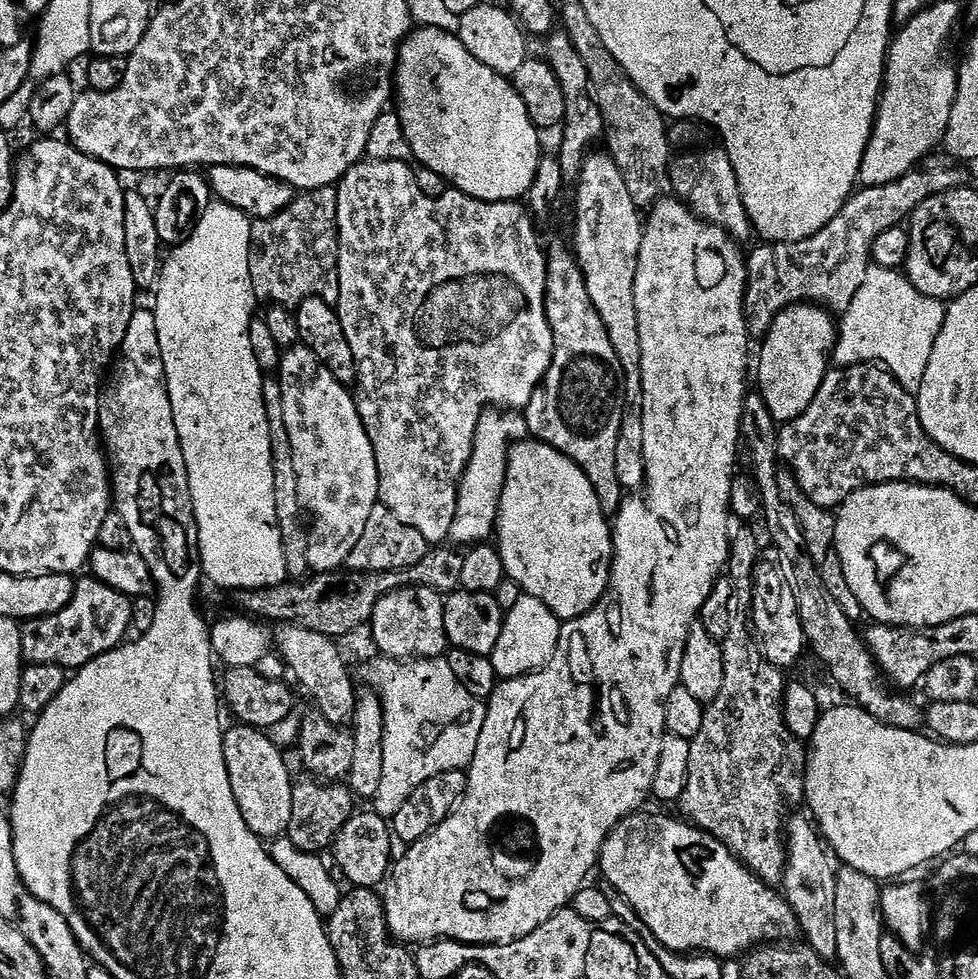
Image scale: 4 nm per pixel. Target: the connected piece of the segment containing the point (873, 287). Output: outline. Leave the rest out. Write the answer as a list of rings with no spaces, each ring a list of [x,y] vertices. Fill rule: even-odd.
[[[869,267],[862,286],[858,286],[858,294],[854,294],[854,302],[850,302],[839,321],[835,363],[851,366],[871,362],[883,366],[907,392],[919,393],[928,353],[934,350],[945,311],[941,301],[919,292],[907,275],[897,269]]]

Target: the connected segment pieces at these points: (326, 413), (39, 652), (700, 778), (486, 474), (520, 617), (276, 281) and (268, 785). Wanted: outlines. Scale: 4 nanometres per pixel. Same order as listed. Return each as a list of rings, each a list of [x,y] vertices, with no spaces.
[[[295,346],[280,357],[278,381],[281,386],[282,411],[286,433],[292,451],[294,474],[297,476],[297,500],[305,513],[312,515],[307,529],[309,546],[306,549],[308,567],[313,573],[343,569],[350,558],[350,550],[362,538],[370,510],[378,506],[378,476],[366,430],[360,421],[353,393],[339,384],[330,370],[321,364],[310,349]]]
[[[87,579],[76,580],[76,593],[72,595],[72,600],[66,606],[66,610],[27,621],[21,627],[21,654],[28,664],[57,664],[59,668],[65,670],[79,670],[86,667],[94,658],[112,652],[125,643],[132,623],[133,601],[129,597],[123,596],[121,592],[108,588],[100,580]]]
[[[737,611],[736,616],[732,619],[730,634],[722,641],[724,650],[724,677],[722,678],[722,688],[718,690],[718,696],[714,698],[711,704],[704,709],[702,718],[702,730],[690,741],[690,762],[688,763],[688,773],[686,774],[686,786],[682,790],[678,801],[680,807],[679,815],[687,823],[697,827],[702,832],[728,847],[732,855],[740,861],[744,867],[748,868],[753,875],[757,876],[762,883],[769,886],[776,886],[784,879],[784,854],[786,851],[786,840],[782,833],[786,828],[786,813],[789,811],[788,804],[801,803],[804,800],[804,765],[806,763],[806,752],[802,747],[801,741],[795,740],[790,734],[790,730],[784,725],[784,709],[782,707],[784,686],[786,683],[785,673],[781,669],[775,668],[768,664],[764,658],[763,652],[760,651],[757,641],[754,639],[753,629],[750,627],[750,616],[747,611]]]
[[[488,410],[481,416],[474,434],[470,460],[460,479],[460,489],[456,491],[456,509],[448,535],[453,545],[475,546],[485,543],[493,535],[500,494],[504,489],[504,474],[508,467],[508,450],[528,435],[528,422],[523,415]]]
[[[521,594],[518,598],[518,602],[514,602],[514,610],[504,613],[502,634],[498,634],[498,642],[494,646],[490,657],[497,677],[499,677],[501,681],[517,680],[519,676],[528,676],[531,672],[539,672],[540,669],[545,668],[550,662],[554,650],[558,646],[561,623],[558,617],[556,617],[546,605],[542,602],[538,602],[538,598]]]
[[[315,188],[312,192],[297,195],[290,206],[283,208],[265,220],[257,220],[252,225],[252,245],[250,246],[250,278],[255,299],[269,300],[269,305],[279,305],[284,309],[295,309],[297,304],[312,296],[323,297],[338,290],[336,277],[336,188]]]
[[[236,724],[224,732],[223,760],[228,782],[244,824],[261,840],[281,837],[289,826],[292,809],[292,776],[271,737],[261,729]]]

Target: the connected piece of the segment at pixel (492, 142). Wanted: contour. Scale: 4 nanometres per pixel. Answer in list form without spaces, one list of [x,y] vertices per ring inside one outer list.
[[[417,27],[415,30],[409,31],[408,35],[404,37],[403,43],[400,44],[398,55],[394,60],[394,100],[400,103],[398,124],[399,127],[404,127],[404,140],[408,143],[409,150],[416,155],[417,161],[415,163],[417,165],[426,167],[434,174],[438,174],[440,179],[451,185],[455,191],[464,192],[475,200],[502,202],[503,200],[519,201],[521,198],[527,197],[542,155],[542,149],[540,149],[541,133],[530,122],[530,118],[515,90],[512,89],[511,83],[505,77],[499,76],[494,70],[490,70],[490,66],[482,66],[482,62],[478,62],[478,58],[474,58],[462,46],[459,35],[440,32],[436,28]]]

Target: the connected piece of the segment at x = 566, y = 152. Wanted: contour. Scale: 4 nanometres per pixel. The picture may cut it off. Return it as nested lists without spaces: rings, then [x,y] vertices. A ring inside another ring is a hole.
[[[553,31],[543,41],[543,44],[542,59],[545,64],[550,66],[550,70],[554,70],[554,78],[558,78],[558,86],[562,86],[562,98],[566,98],[566,110],[562,125],[564,137],[560,140],[558,159],[565,177],[571,178],[579,173],[586,157],[593,151],[592,143],[604,136],[604,123],[594,97],[588,92],[586,68],[582,66],[582,60],[578,58],[577,51],[574,50],[567,32]]]

